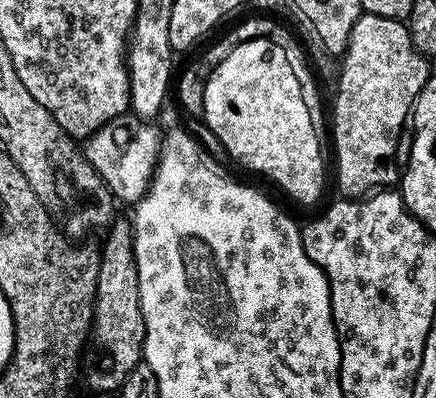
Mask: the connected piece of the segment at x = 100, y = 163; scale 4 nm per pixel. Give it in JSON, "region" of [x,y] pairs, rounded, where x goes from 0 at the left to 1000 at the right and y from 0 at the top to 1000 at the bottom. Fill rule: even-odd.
{"region":[[[259,304],[227,319],[213,339],[190,352],[188,377],[206,415],[239,447],[239,462],[268,503],[296,515],[321,508],[321,497],[339,482],[349,445],[358,435],[358,407],[367,399],[372,329],[349,304],[303,304],[294,319],[294,362],[266,369],[266,337],[275,329],[275,309]]]}

